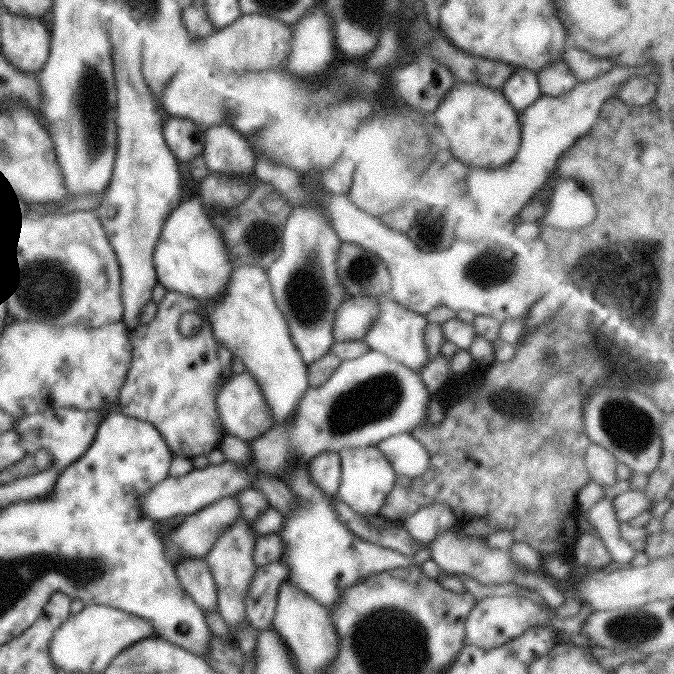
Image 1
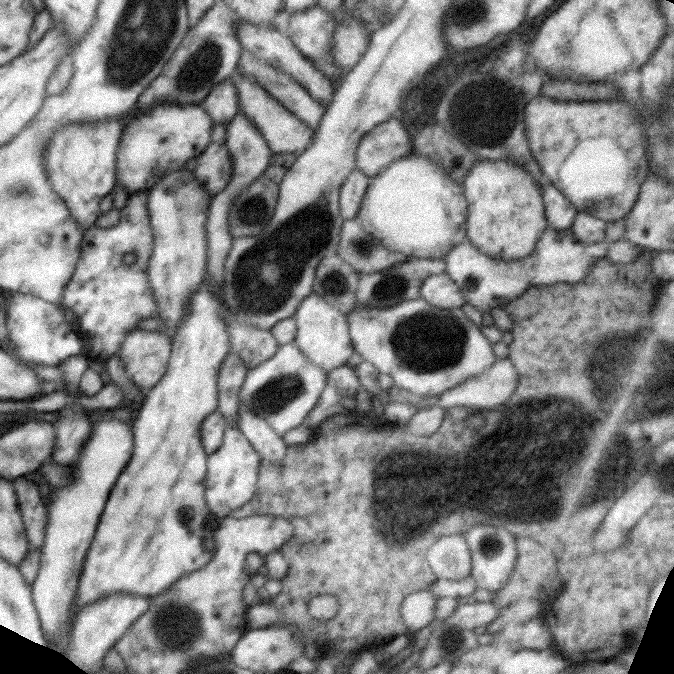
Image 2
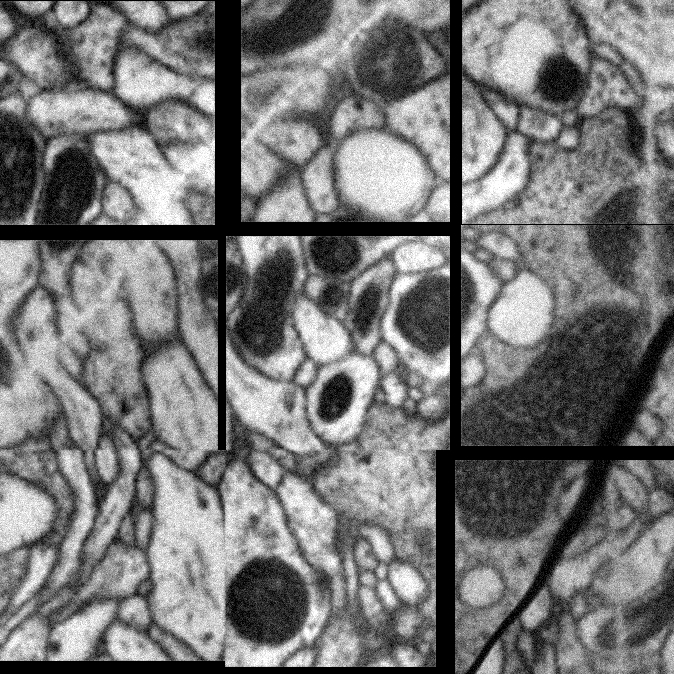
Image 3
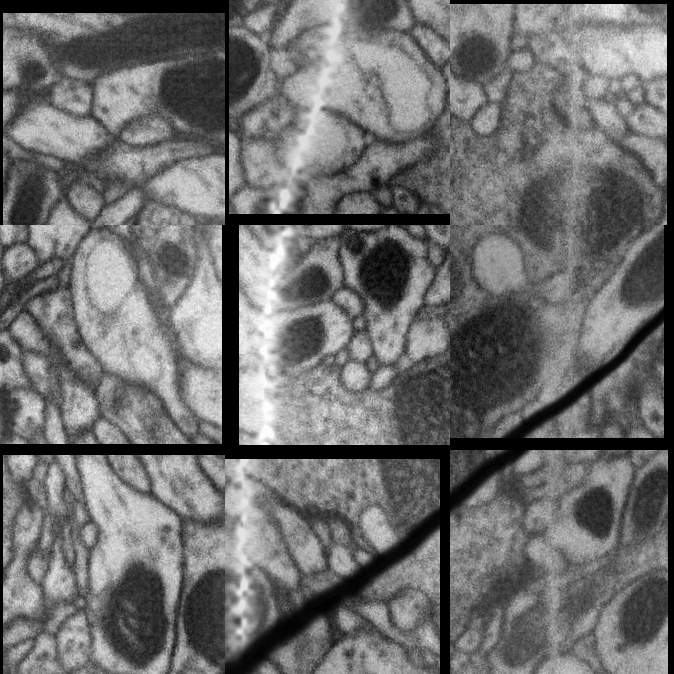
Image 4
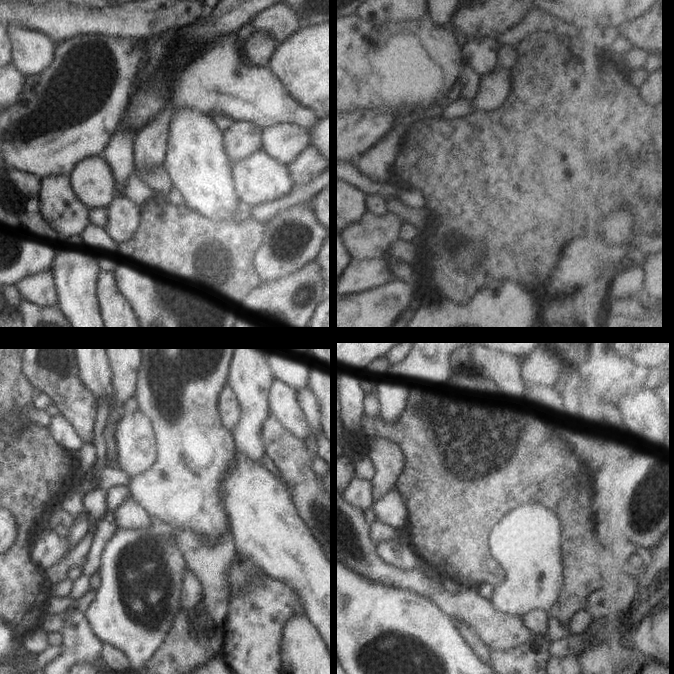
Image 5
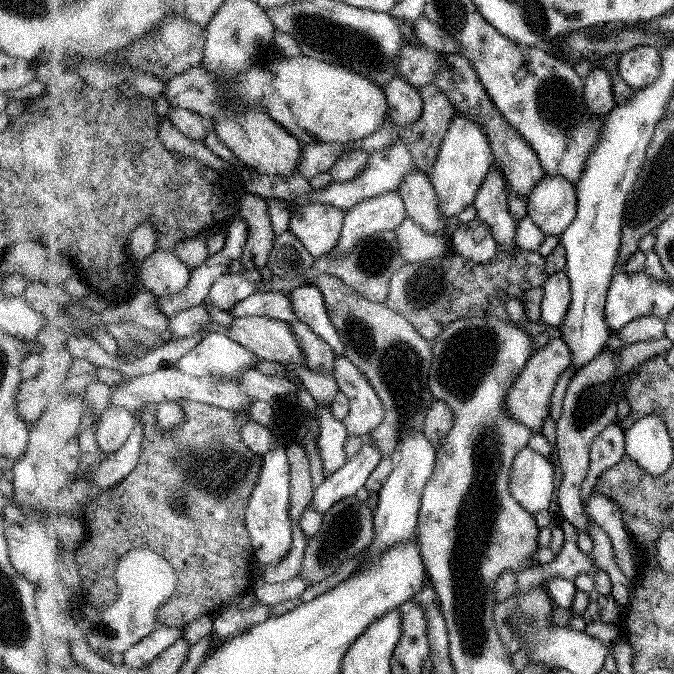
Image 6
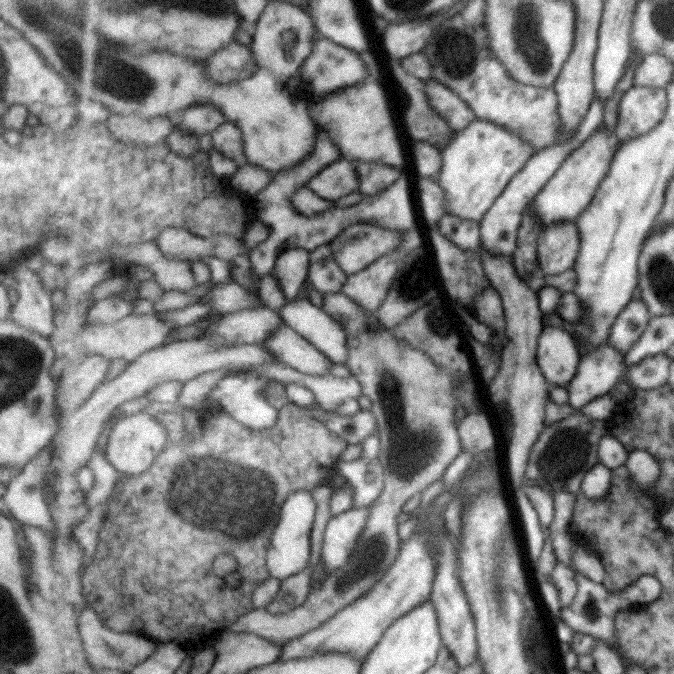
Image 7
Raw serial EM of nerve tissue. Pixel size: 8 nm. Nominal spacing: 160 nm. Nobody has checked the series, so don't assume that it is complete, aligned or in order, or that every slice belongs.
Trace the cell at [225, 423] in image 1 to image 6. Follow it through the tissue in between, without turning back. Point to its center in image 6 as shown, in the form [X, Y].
[530, 483]

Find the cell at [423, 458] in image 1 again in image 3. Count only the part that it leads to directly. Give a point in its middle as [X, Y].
[274, 409]

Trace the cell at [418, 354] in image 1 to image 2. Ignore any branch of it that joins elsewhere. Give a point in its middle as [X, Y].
[322, 335]

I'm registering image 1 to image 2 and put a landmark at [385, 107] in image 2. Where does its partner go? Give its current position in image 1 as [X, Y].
[324, 74]

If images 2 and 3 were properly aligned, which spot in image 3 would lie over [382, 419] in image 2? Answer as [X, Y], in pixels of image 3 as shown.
[432, 403]

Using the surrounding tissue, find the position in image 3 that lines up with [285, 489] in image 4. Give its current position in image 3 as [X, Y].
[336, 492]

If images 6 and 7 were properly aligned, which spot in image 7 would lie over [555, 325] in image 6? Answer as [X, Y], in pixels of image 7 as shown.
[550, 369]

